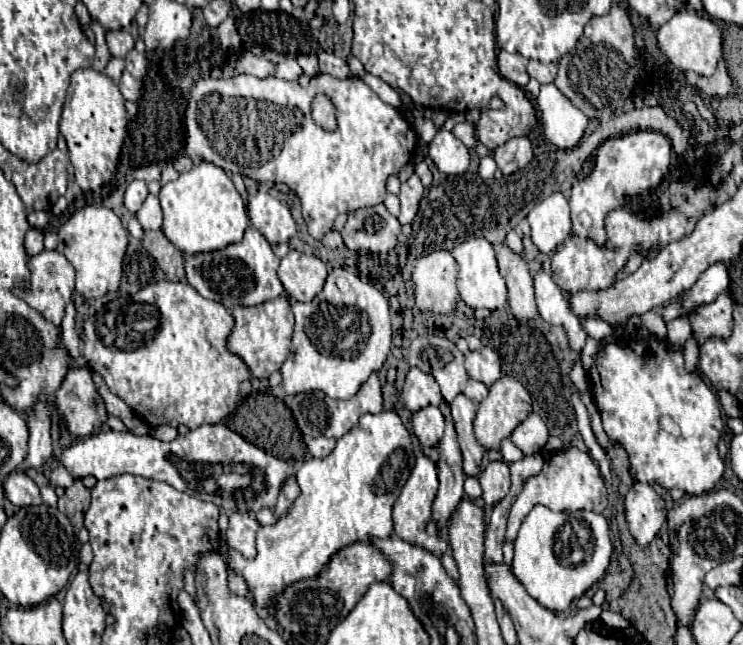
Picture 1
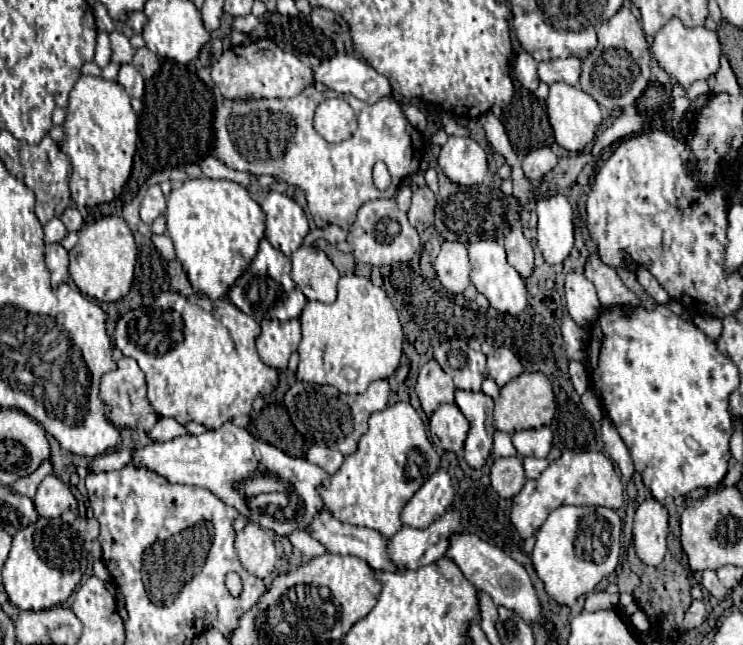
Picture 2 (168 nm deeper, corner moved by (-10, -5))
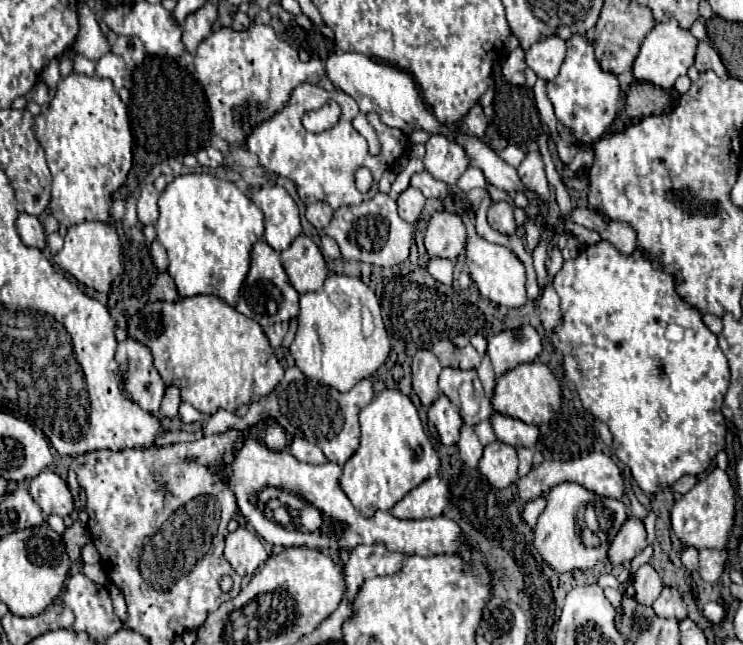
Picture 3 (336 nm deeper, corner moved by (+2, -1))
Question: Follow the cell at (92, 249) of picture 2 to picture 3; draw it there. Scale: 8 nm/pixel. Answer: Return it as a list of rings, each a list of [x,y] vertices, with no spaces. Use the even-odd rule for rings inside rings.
[[[104,222],[76,224],[68,228],[68,234],[64,238],[64,248],[58,254],[54,254],[54,262],[84,286],[94,288],[98,292],[108,292],[112,280],[122,268],[122,250],[118,234],[110,224]]]

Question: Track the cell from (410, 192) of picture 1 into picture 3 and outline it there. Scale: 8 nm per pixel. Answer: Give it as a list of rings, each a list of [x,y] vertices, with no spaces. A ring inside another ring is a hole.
[[[408,186],[398,196],[398,212],[406,222],[416,224],[422,210],[424,210],[424,202],[426,202],[426,198],[422,196],[422,192],[418,188],[414,188],[414,186]]]

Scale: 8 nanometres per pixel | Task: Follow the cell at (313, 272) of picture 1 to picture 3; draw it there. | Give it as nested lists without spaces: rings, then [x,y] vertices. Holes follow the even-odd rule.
[[[300,234],[290,248],[282,252],[282,266],[298,294],[318,292],[328,276],[320,248],[304,234]]]

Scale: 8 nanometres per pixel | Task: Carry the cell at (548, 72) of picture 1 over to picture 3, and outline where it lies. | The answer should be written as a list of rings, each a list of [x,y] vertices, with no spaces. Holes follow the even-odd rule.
[[[548,36],[526,52],[526,64],[536,72],[542,80],[554,80],[560,72],[560,64],[566,56],[566,42],[560,36]]]

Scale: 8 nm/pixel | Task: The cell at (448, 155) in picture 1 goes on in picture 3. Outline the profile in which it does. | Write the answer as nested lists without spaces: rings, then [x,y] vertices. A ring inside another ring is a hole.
[[[432,134],[426,142],[426,154],[422,158],[424,168],[436,178],[454,186],[464,170],[470,166],[464,148],[448,140],[442,134]]]

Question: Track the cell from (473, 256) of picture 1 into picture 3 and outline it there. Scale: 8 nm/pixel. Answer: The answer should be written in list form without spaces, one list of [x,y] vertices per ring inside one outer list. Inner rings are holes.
[[[474,212],[462,215],[462,220],[468,232],[468,252],[466,252],[466,262],[468,262],[468,272],[472,280],[476,282],[480,294],[500,306],[508,308],[518,308],[526,304],[526,270],[522,260],[508,248],[500,244],[486,242],[482,236],[478,236],[475,230],[476,217]]]

